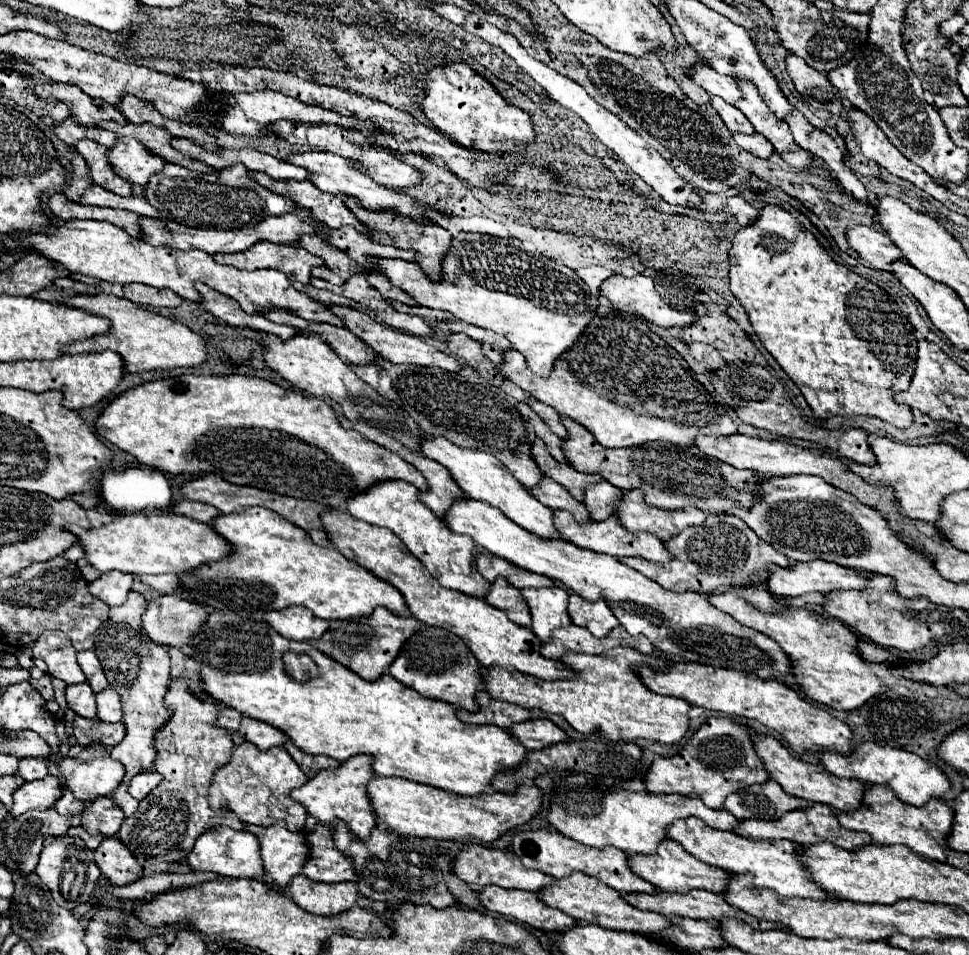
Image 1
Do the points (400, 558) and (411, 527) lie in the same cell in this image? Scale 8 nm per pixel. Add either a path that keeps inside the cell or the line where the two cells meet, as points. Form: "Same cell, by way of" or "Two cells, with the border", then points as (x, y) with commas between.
Two cells, with the border (370, 525), (383, 527), (395, 533), (402, 540), (402, 543), (406, 544), (409, 552), (424, 564), (424, 567), (426, 567), (434, 579)

